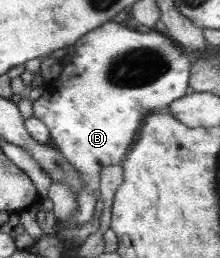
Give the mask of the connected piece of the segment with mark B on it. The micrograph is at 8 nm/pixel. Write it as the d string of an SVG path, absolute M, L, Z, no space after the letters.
M105 22L100 28L87 32L78 39L73 48L74 55L64 56L64 68L60 76L46 83L44 94L33 102L33 117L46 125L54 148L70 161L70 165L74 165L83 182L81 191L75 196L77 209L69 216L69 220L55 224L56 238L60 238L62 226L80 228L92 218L96 201L101 198L100 169L122 163L144 118L153 112L165 111L174 100L179 100L190 92L191 59L181 46L163 32L149 29L139 31L126 24Z

